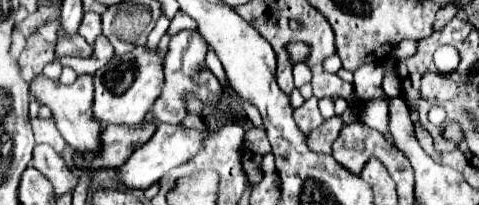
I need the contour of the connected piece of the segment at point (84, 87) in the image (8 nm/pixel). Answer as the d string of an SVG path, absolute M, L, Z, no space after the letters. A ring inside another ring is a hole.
M36 75L30 83L30 93L40 105L46 105L52 111L52 119L56 121L62 137L68 141L68 145L76 151L94 151L98 149L98 133L100 123L92 119L92 75L78 75L78 79L72 85L62 85L58 81L52 81L44 75Z

